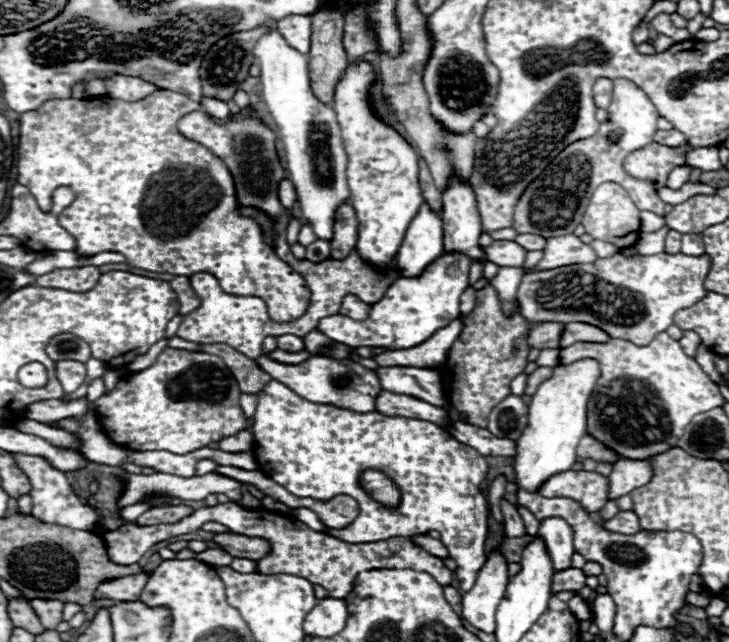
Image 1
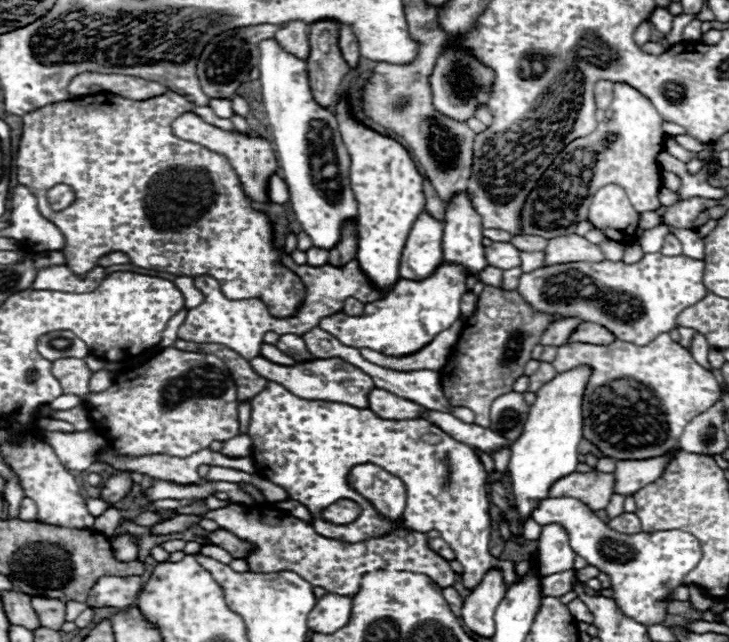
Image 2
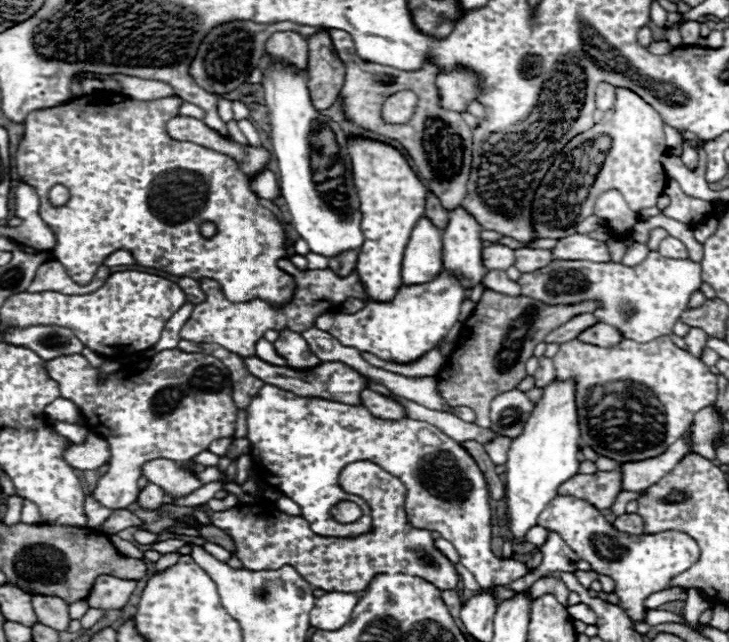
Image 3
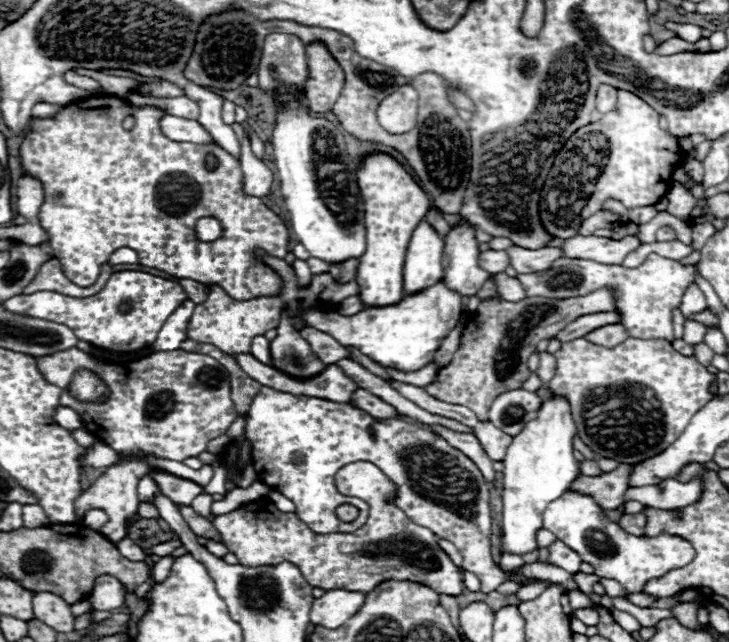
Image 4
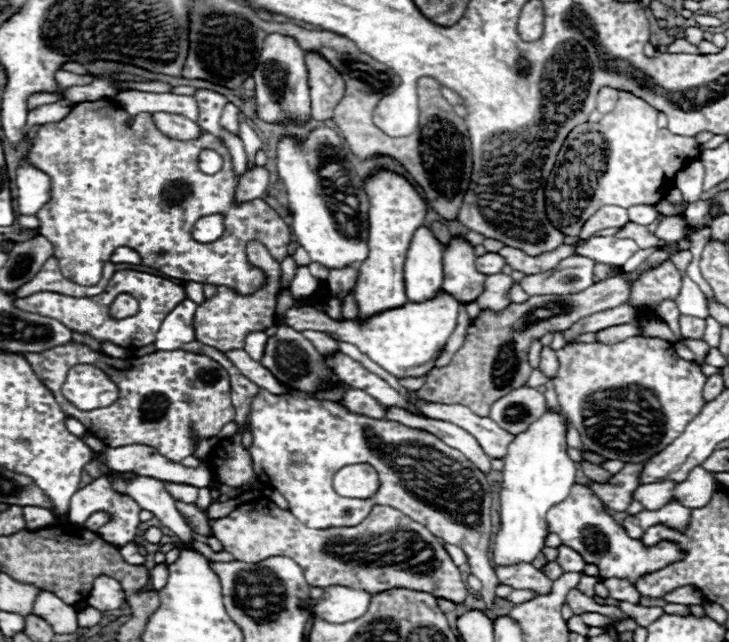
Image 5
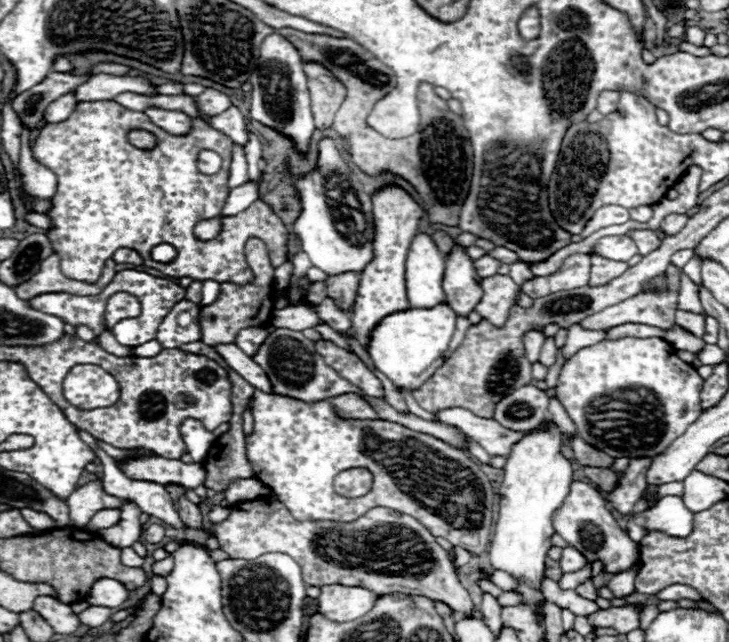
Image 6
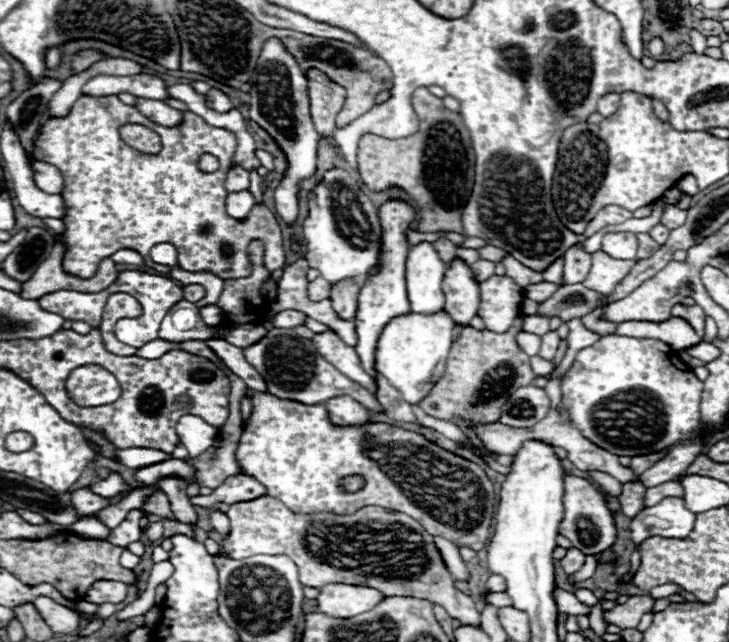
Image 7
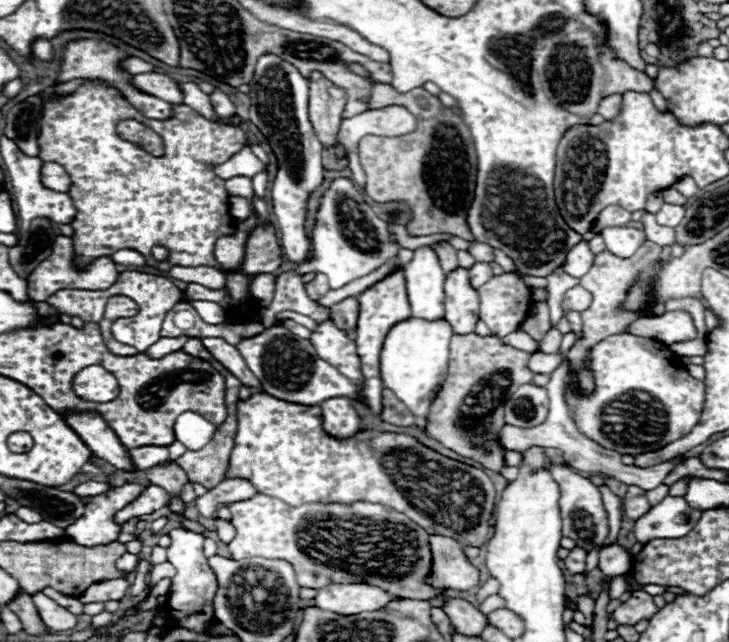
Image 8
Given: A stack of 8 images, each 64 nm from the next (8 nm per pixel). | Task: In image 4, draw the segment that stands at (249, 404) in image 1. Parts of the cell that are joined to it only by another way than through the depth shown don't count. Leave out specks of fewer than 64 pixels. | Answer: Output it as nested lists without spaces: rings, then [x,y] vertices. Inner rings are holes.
[[[238,416],[237,419],[234,421],[234,423],[231,424],[226,434],[235,440],[239,440],[239,438],[243,437],[243,434],[245,433],[245,427],[246,427],[245,417]]]

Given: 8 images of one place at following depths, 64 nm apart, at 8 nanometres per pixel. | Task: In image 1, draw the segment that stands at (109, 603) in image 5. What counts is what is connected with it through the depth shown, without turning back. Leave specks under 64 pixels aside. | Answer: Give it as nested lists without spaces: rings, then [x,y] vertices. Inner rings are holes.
[[[134,574],[124,578],[114,578],[100,582],[96,592],[92,594],[94,600],[112,600],[112,602],[134,602],[140,598],[142,588],[148,582],[148,574]]]

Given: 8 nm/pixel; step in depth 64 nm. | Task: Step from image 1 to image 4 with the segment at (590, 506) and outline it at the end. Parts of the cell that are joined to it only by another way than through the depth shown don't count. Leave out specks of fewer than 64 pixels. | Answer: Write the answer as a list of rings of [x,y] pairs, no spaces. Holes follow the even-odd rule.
[[[618,466],[614,472],[602,476],[580,476],[570,488],[590,494],[604,510],[616,510],[624,504],[624,492],[630,488],[630,474],[632,466]]]

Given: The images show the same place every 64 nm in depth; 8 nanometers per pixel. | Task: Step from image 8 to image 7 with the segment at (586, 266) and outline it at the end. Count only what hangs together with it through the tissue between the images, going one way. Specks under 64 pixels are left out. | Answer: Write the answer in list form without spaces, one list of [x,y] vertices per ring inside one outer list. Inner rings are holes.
[[[582,244],[572,246],[572,250],[568,250],[564,254],[564,280],[566,280],[566,284],[582,282],[588,276],[590,262],[592,262],[592,254],[588,254],[582,248]]]

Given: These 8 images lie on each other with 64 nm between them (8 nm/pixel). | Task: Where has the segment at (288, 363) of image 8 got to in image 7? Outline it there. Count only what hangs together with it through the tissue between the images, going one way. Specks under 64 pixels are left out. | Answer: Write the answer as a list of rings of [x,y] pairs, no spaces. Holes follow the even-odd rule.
[[[272,328],[264,338],[260,338],[260,342],[244,348],[242,352],[244,352],[244,358],[256,370],[260,370],[260,376],[264,378],[268,392],[278,398],[294,400],[294,402],[302,402],[302,404],[320,404],[320,402],[326,402],[336,396],[352,396],[362,406],[370,408],[374,412],[382,412],[382,408],[372,392],[368,392],[366,388],[362,388],[356,382],[342,376],[322,356],[318,356],[314,344],[308,338],[300,338],[292,328],[290,330]]]

